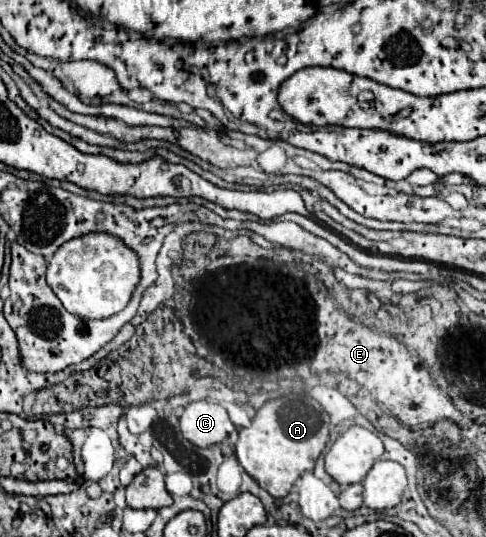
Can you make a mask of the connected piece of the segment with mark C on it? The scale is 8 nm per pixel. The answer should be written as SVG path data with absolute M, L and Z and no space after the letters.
M196 400L184 408L180 416L180 430L186 440L206 448L222 442L232 430L236 430L236 426L220 404Z

